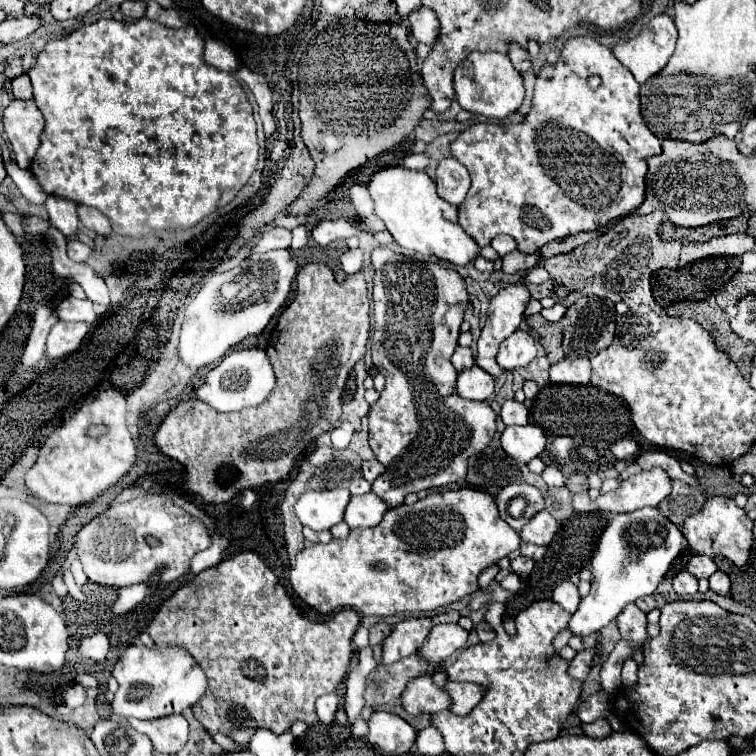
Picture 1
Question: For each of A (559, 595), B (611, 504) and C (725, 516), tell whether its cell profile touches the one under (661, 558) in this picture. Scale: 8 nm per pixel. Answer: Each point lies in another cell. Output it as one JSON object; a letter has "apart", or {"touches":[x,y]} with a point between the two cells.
{"A":{"touches":[577,607]},"B":{"touches":[633,510]},"C":{"touches":[683,536]}}

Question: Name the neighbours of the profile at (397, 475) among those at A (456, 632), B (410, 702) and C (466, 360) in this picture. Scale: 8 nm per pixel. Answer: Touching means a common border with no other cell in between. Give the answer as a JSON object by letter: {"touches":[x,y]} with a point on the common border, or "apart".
{"A":"apart","B":"apart","C":{"touches":[451,360]}}

